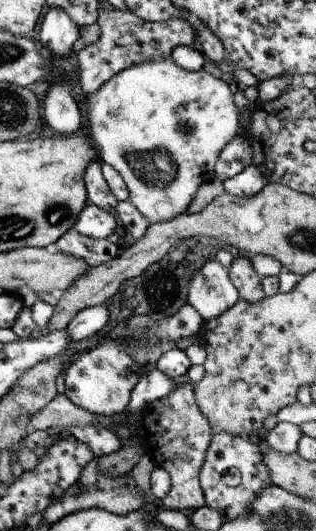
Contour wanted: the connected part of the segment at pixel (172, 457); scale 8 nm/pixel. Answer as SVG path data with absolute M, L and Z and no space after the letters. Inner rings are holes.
M186 377L178 379L176 387L169 395L156 399L141 410L143 432L138 436L138 444L145 448L145 452L151 457L155 467L164 469L171 476L171 490L159 499L159 506L190 513L205 505L203 489L199 484L199 474L206 457L207 448L212 440L213 431L207 417L199 410L195 402L195 384Z

